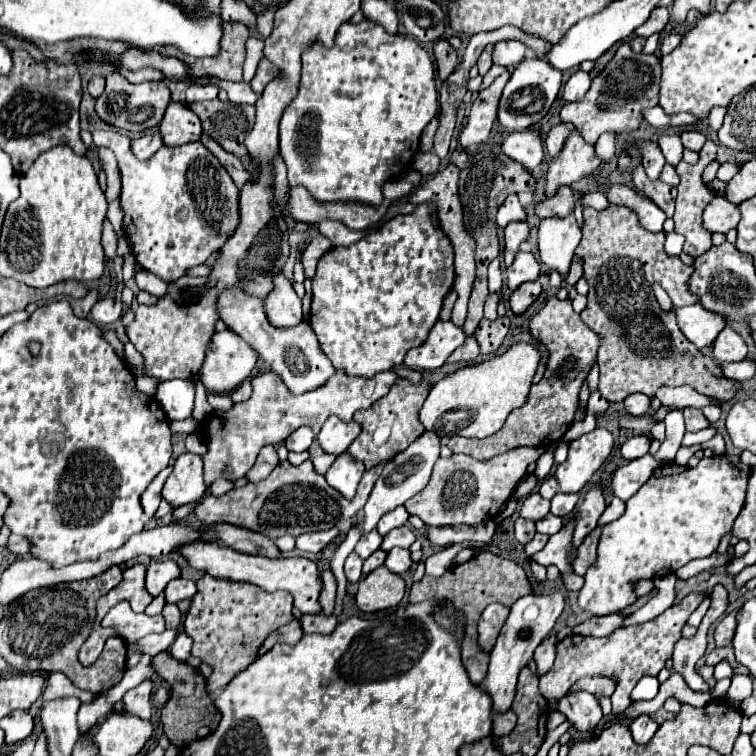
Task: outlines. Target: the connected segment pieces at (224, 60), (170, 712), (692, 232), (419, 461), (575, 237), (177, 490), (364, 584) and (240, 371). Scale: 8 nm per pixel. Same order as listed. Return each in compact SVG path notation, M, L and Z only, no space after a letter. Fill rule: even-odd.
M224 22L224 38L222 38L222 52L214 58L202 58L194 60L188 56L182 56L176 48L158 48L158 52L166 56L178 56L182 58L194 76L218 76L222 80L240 82L242 80L242 66L246 58L246 40L250 36L248 28L242 24L230 24Z
M163 651L154 658L155 672L172 688L172 694L170 694L170 700L168 704L162 708L162 728L164 728L164 734L168 736L168 740L172 744L176 744L178 748L184 748L188 746L192 740L196 740L200 734L198 734L198 728L202 728L202 738L212 734L220 722L220 712L216 710L214 702L210 700L210 692L208 692L208 684L206 684L206 678L192 666L188 666L186 662L178 662L170 656L168 651Z
M706 140L702 152L700 152L700 160L696 164L686 164L680 162L676 166L678 176L680 176L680 186L678 186L678 198L676 198L676 212L674 212L674 224L676 224L676 232L682 234L686 238L684 244L684 252L690 254L692 258L700 256L702 252L706 252L706 248L712 246L712 232L706 232L706 228L702 228L702 212L706 208L706 204L710 204L710 200L714 198L714 194L708 190L708 186L702 182L702 170L716 158L716 142L714 140Z
M426 432L422 434L416 442L412 442L404 452L396 454L392 458L392 462L384 468L382 476L378 478L378 482L374 484L374 490L364 506L364 522L362 522L362 534L366 532L372 532L378 524L378 520L394 510L396 506L404 504L408 498L412 498L416 492L420 492L426 484L428 484L428 478L430 478L430 472L432 472L432 466L434 462L438 460L438 454L440 454L440 438L434 434L434 432Z
M566 216L564 220L560 218L542 220L538 230L540 260L548 268L558 270L562 276L566 276L580 238L582 238L582 232L574 216Z
M180 454L174 462L172 474L168 476L162 496L168 500L174 508L190 504L194 500L200 500L206 492L204 472L202 472L202 458L198 454Z
M380 566L360 580L360 588L356 592L356 606L362 612L394 608L402 600L404 590L404 580L398 574Z
M232 330L216 332L200 370L208 394L230 394L252 372L258 354Z

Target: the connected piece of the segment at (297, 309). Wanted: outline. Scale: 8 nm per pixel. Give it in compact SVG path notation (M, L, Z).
M284 274L274 276L274 290L266 298L266 316L276 328L294 328L302 322L302 300Z

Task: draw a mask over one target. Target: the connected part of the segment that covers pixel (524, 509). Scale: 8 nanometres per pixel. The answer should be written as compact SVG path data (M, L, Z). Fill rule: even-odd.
M532 492L524 502L522 502L522 506L520 506L520 516L522 518L528 518L528 520L540 520L540 518L544 518L546 514L550 512L550 502L548 500L544 500L538 492Z

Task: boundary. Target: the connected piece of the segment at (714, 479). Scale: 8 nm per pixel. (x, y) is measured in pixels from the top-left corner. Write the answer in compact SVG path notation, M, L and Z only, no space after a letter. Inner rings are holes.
M712 456L702 458L696 468L668 464L658 468L652 478L626 502L626 512L614 520L612 524L604 526L598 544L598 560L594 566L588 568L584 576L584 586L578 596L578 606L592 616L606 616L612 612L620 612L630 606L636 596L632 592L632 582L638 578L656 578L668 576L676 572L680 566L694 558L706 558L716 548L720 538L732 528L736 516L740 514L746 498L748 488L748 474L750 468L740 462L738 456Z

